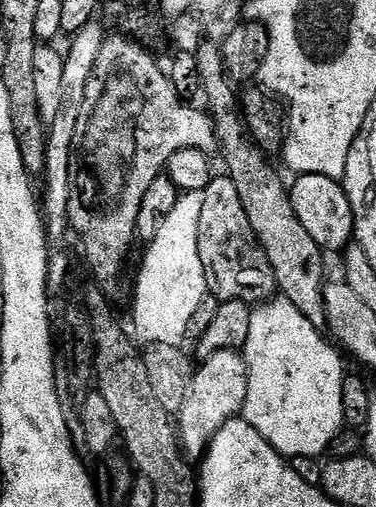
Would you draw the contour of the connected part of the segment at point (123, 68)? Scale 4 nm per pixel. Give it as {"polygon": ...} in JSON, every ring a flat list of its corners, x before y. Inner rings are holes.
{"polygon":[[126,36,106,37,99,56,96,57,95,66,91,71,90,80,87,82,86,96,83,101,83,110,79,115,79,122,75,127,73,150,70,152,70,206,69,225,72,233,81,237,81,246,85,249,85,262,93,273,96,285,104,292,106,298,113,300,121,290,121,277,125,274,125,257,133,246,133,241,139,238,137,220,139,208,143,208,143,196,147,196,147,188,151,188,151,180,162,177,163,171,168,167,171,156,175,156,180,150,192,150,200,148,206,152,212,151,215,146,213,123,204,109,196,110,188,101,183,100,173,87,170,75,148,54,146,47,140,41,134,41]]}

